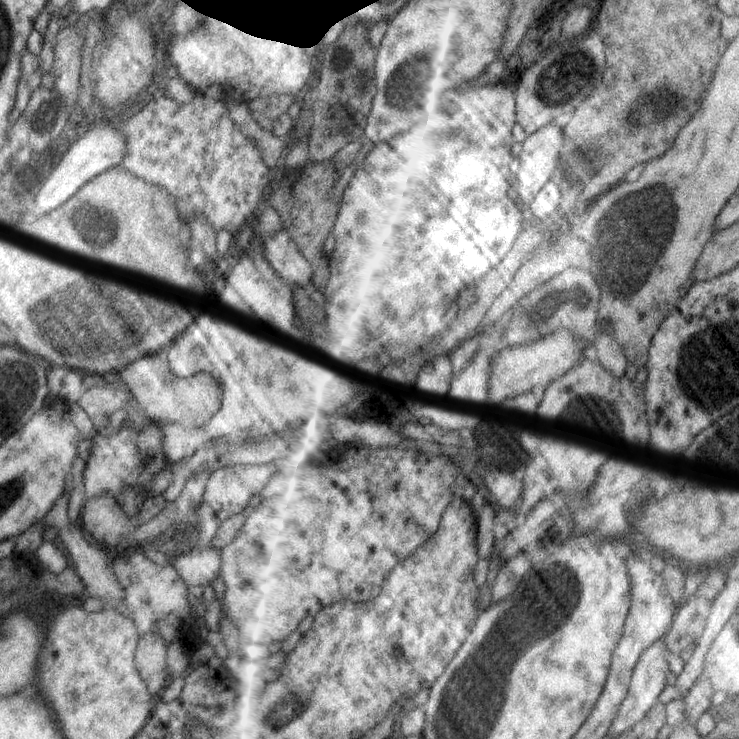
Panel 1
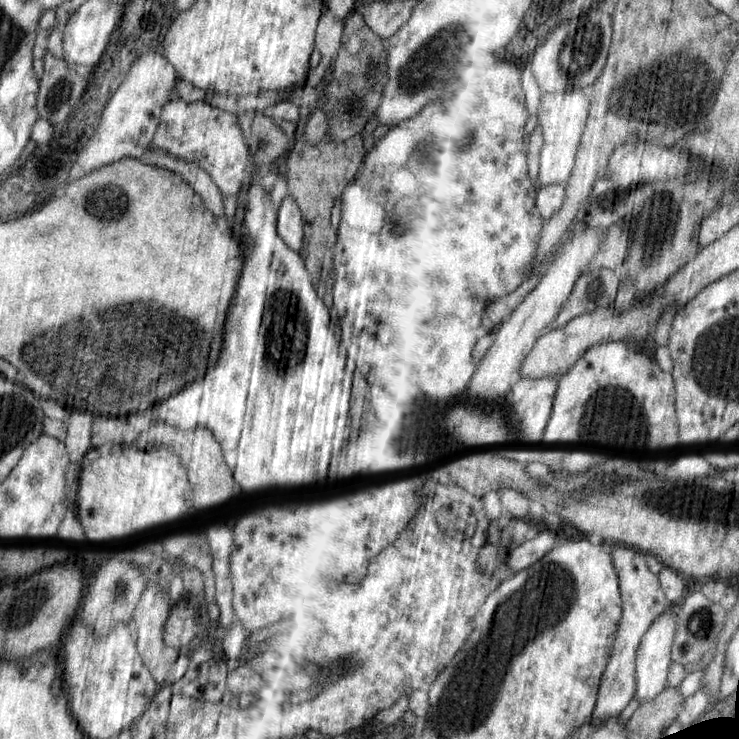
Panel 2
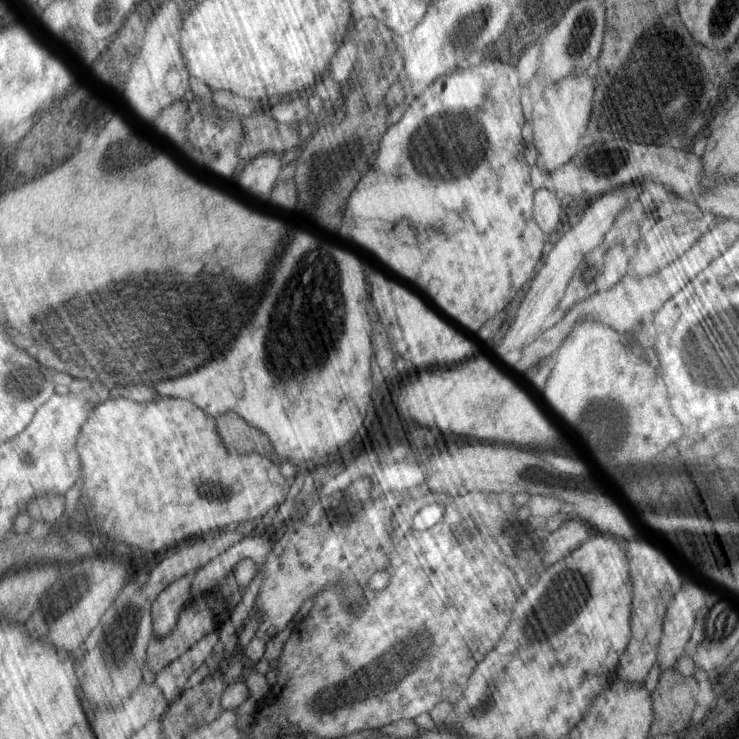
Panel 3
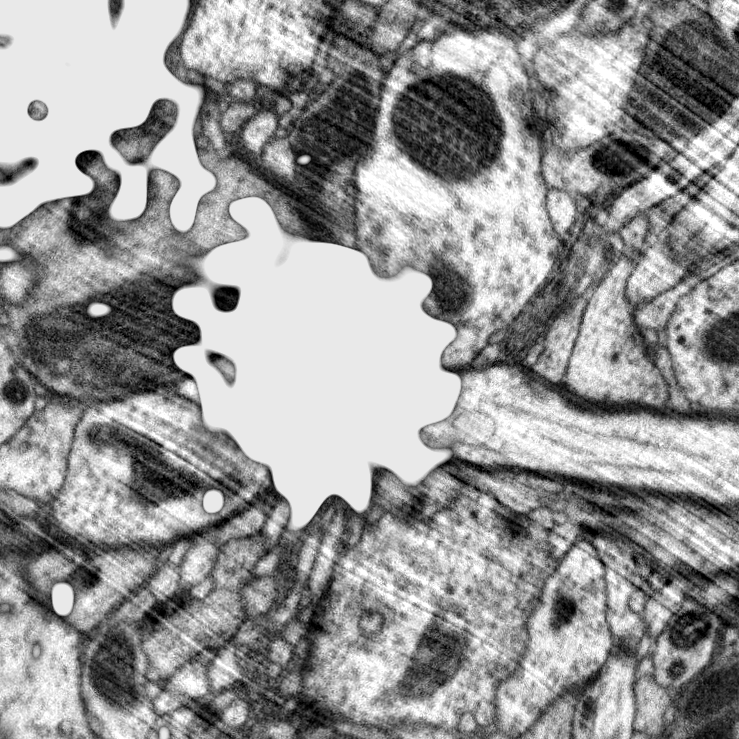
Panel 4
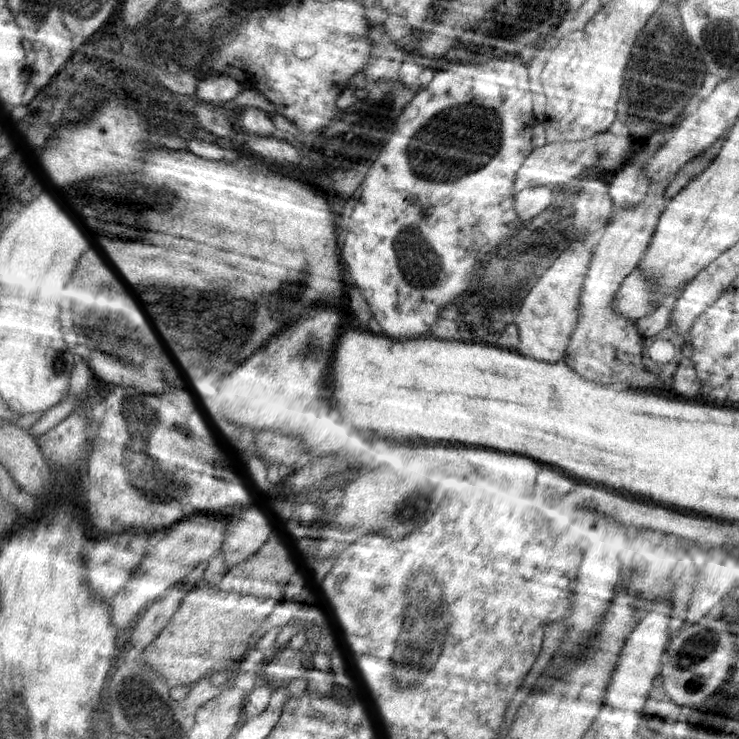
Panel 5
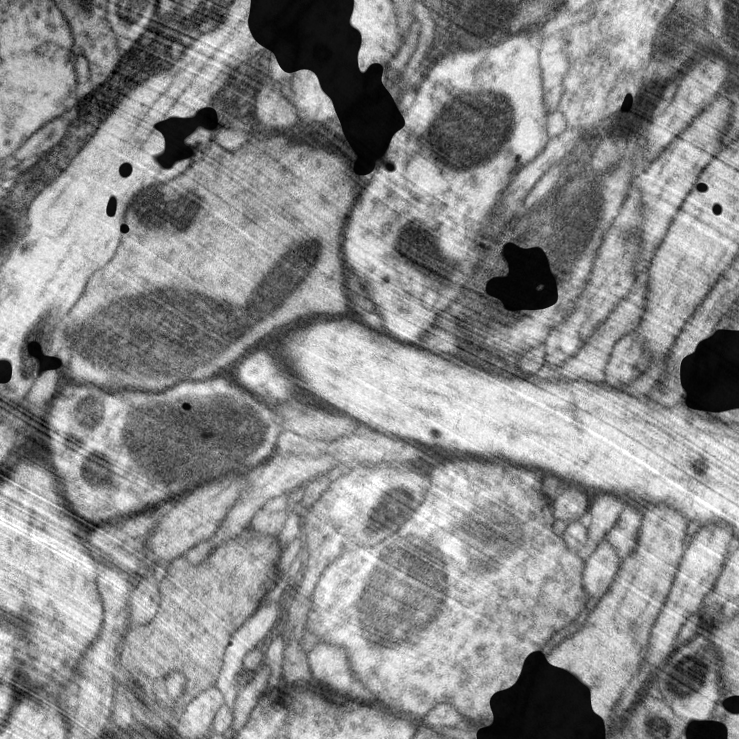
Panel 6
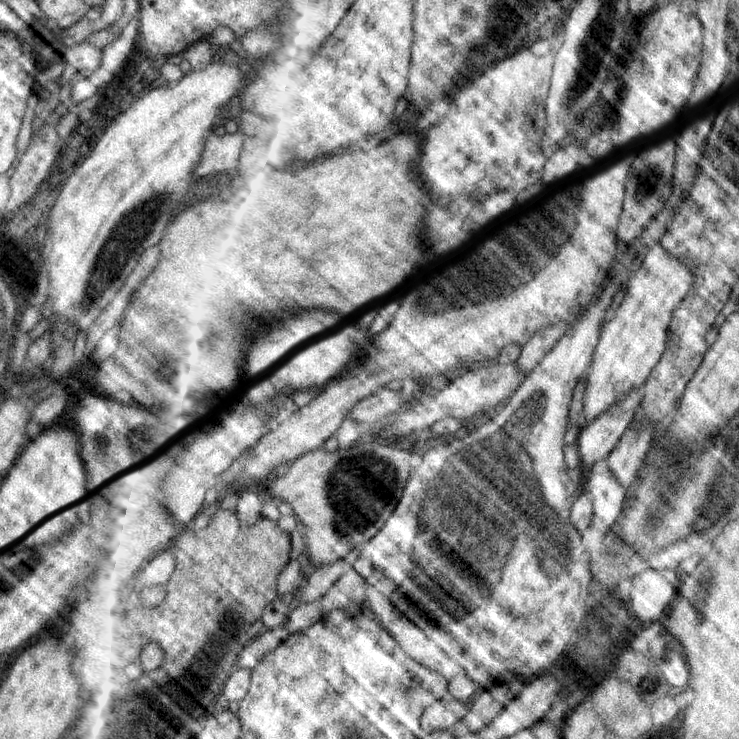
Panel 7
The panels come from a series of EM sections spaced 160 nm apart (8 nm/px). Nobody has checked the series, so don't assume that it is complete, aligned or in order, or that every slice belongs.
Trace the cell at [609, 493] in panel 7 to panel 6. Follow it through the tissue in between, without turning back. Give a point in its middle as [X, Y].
[599, 573]

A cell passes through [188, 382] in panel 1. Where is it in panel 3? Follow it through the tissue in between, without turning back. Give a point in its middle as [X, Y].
[240, 436]

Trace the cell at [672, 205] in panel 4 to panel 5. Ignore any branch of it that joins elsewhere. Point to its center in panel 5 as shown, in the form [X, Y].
[693, 167]

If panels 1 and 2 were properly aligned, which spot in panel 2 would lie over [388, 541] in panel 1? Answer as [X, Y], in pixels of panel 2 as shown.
[380, 528]

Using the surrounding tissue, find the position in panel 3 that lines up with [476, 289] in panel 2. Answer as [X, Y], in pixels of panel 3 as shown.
[470, 298]

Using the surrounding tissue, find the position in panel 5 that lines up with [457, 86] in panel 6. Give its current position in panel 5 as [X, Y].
[451, 101]

